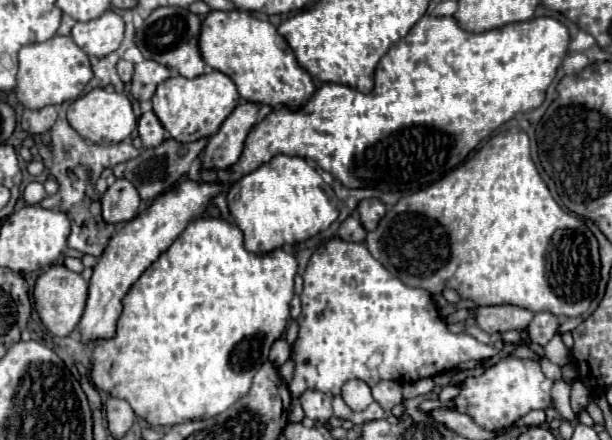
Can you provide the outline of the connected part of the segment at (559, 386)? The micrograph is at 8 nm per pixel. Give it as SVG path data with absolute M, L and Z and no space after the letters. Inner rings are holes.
M562 379L555 382L551 390L552 402L559 414L565 420L572 422L575 420L576 414L572 410L570 403L571 386L565 383Z

